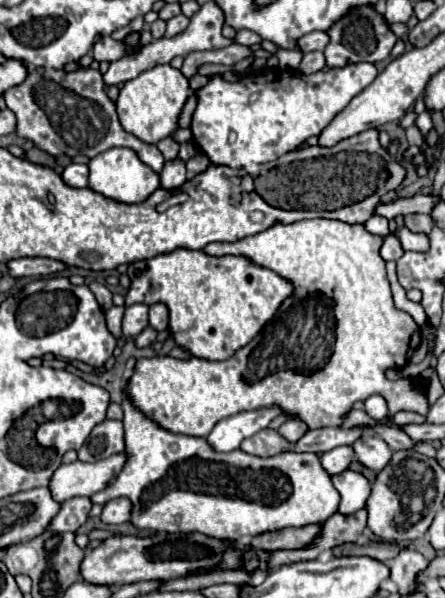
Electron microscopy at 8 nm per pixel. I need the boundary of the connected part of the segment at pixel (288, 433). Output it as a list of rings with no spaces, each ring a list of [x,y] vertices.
[[[302,420],[284,422],[284,424],[278,428],[278,432],[280,432],[284,438],[288,438],[290,442],[294,442],[296,438],[300,438],[300,434],[304,434],[306,430],[308,430],[308,426],[306,426]]]

